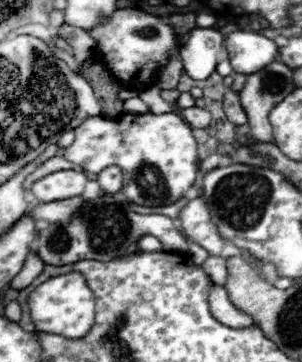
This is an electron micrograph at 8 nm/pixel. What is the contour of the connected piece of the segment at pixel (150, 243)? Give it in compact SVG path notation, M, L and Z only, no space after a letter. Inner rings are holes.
M144 235L144 237L140 239L140 243L138 243L138 249L140 249L140 251L162 251L162 243L160 243L160 239L154 237L154 235Z

